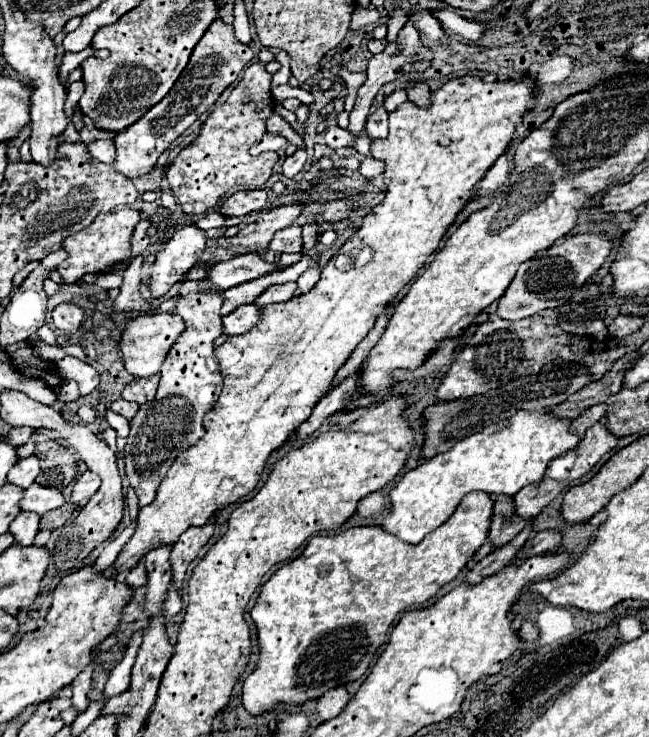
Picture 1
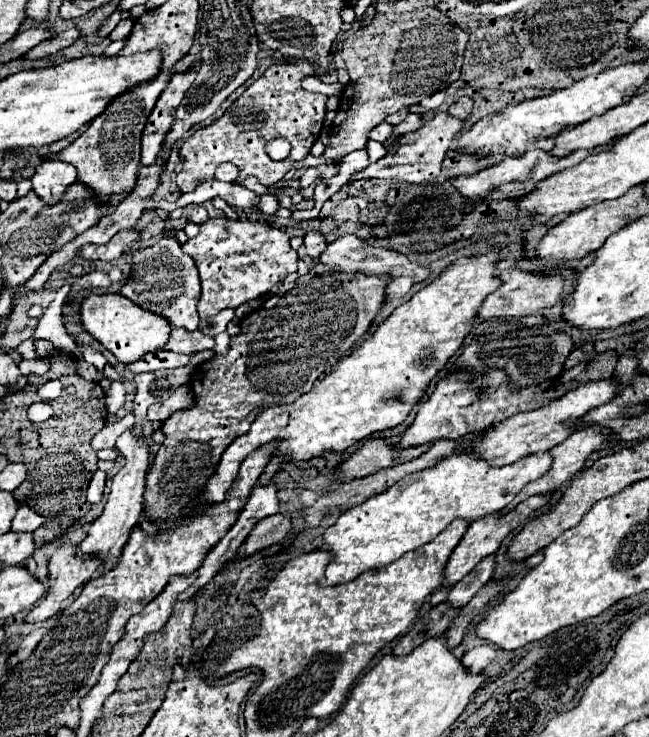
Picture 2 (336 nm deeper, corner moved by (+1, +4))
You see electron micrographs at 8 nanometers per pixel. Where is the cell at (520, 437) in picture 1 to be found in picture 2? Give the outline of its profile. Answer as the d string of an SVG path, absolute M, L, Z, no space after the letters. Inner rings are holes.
M452 454L434 468L414 472L366 502L342 512L342 516L324 532L324 546L334 556L326 566L320 586L336 586L350 582L366 570L382 568L406 552L428 544L456 518L476 522L488 514L506 508L514 496L532 480L548 472L550 454L532 454L510 466L492 468L484 460L466 454Z

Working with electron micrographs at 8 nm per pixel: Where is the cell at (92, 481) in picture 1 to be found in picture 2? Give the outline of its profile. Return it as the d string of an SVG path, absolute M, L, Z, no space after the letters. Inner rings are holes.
M96 472L90 486L88 486L88 502L90 504L98 504L102 500L102 492L104 492L104 484L106 484L106 472Z

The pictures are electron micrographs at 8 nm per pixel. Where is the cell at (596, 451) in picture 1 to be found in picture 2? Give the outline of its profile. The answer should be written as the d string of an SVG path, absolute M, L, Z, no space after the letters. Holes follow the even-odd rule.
M532 496L532 498L524 500L520 506L516 506L512 512L508 512L508 514L504 514L504 516L492 514L492 516L484 516L484 518L472 522L472 524L468 526L466 534L462 536L462 540L458 542L458 546L454 548L450 560L448 560L446 568L444 568L444 582L442 582L442 586L444 586L444 588L452 588L452 586L458 584L466 574L470 574L478 562L482 562L486 556L492 556L492 554L500 548L502 540L504 540L514 528L518 528L534 510L542 508L542 506L548 502L548 498L550 498L550 496Z

